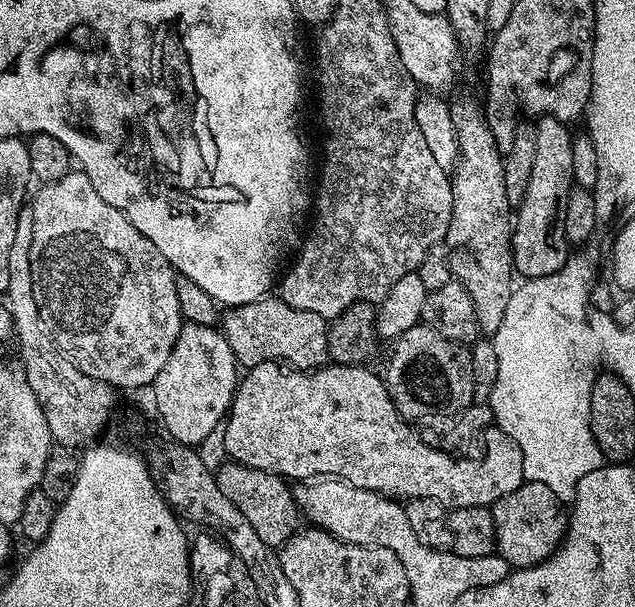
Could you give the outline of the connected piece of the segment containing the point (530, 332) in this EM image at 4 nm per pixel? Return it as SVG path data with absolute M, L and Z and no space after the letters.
M574 254L566 261L564 267L556 270L556 274L548 274L544 278L536 278L535 280L523 279L521 281L522 285L519 283L511 291L508 298L508 310L504 310L504 322L500 322L500 330L496 330L492 334L492 339L496 346L496 362L500 362L500 370L496 374L496 386L492 386L492 394L488 401L491 410L494 411L494 424L501 428L504 434L511 436L516 442L516 446L520 446L522 457L524 458L526 480L529 482L540 482L544 486L548 486L548 490L552 490L552 494L556 494L556 498L560 498L563 502L569 501L573 497L574 488L580 482L580 478L584 478L584 474L601 468L604 463L600 446L590 429L588 413L590 411L592 386L596 382L598 375L603 371L602 359L606 356L607 345L602 340L596 344L590 344L590 339L585 334L580 334L585 331L582 322L585 310L586 276L588 270L586 259L581 255Z

